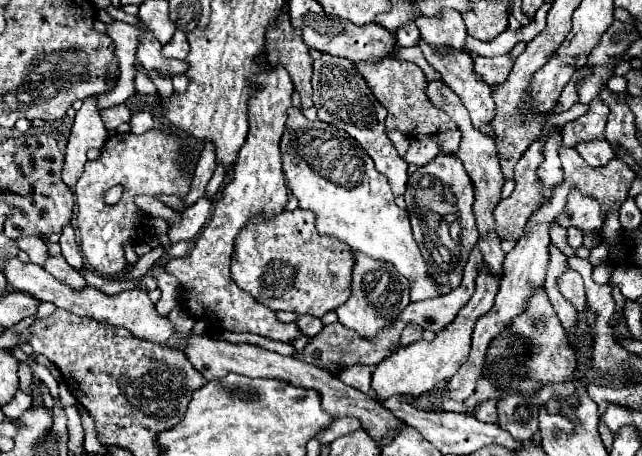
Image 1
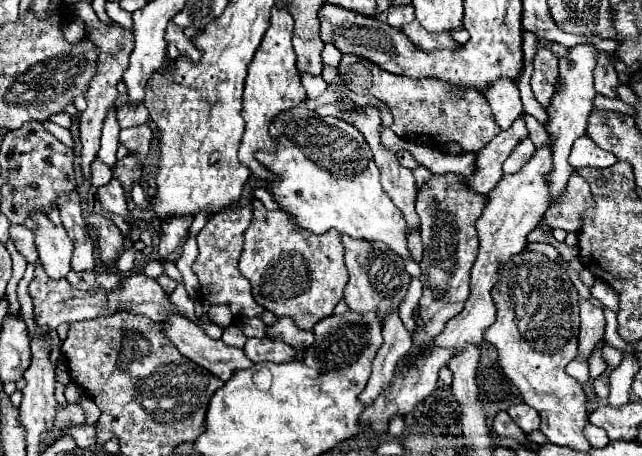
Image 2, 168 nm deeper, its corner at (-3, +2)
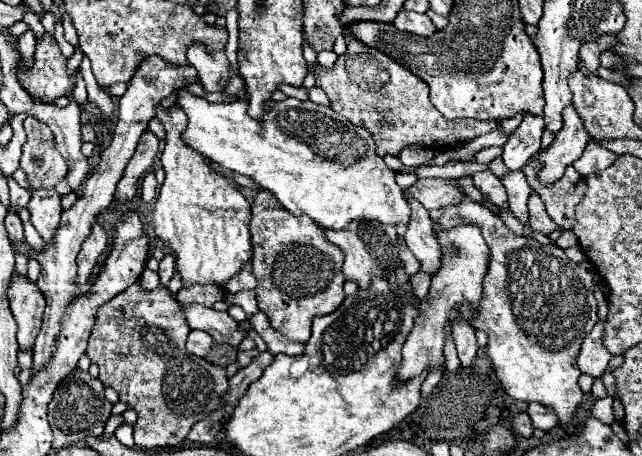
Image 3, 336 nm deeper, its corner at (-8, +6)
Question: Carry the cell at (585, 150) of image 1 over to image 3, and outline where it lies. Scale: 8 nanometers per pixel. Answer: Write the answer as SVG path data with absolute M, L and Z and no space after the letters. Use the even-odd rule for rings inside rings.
M594 140L586 146L584 154L580 160L574 162L574 168L576 172L580 172L580 176L588 176L592 172L598 172L598 170L606 170L608 166L612 166L616 160L616 154L612 154L610 150L602 148L600 144L596 144Z

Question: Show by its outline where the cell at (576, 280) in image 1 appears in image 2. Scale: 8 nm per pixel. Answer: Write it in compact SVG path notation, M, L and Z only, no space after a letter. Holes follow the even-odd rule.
M579 298L579 316L581 316L581 324L579 324L579 356L589 358L595 344L603 338L605 318L603 318L601 308L589 304L587 300L581 300L581 298Z

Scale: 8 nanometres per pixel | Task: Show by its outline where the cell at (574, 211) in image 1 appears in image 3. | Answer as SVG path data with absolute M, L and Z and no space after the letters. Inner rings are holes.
M532 160L524 164L522 172L526 174L526 180L534 192L540 194L548 216L564 230L570 230L574 224L574 208L580 204L586 192L586 180L574 170L574 166L568 166L564 176L556 184L542 184L538 180L542 164L538 160Z

